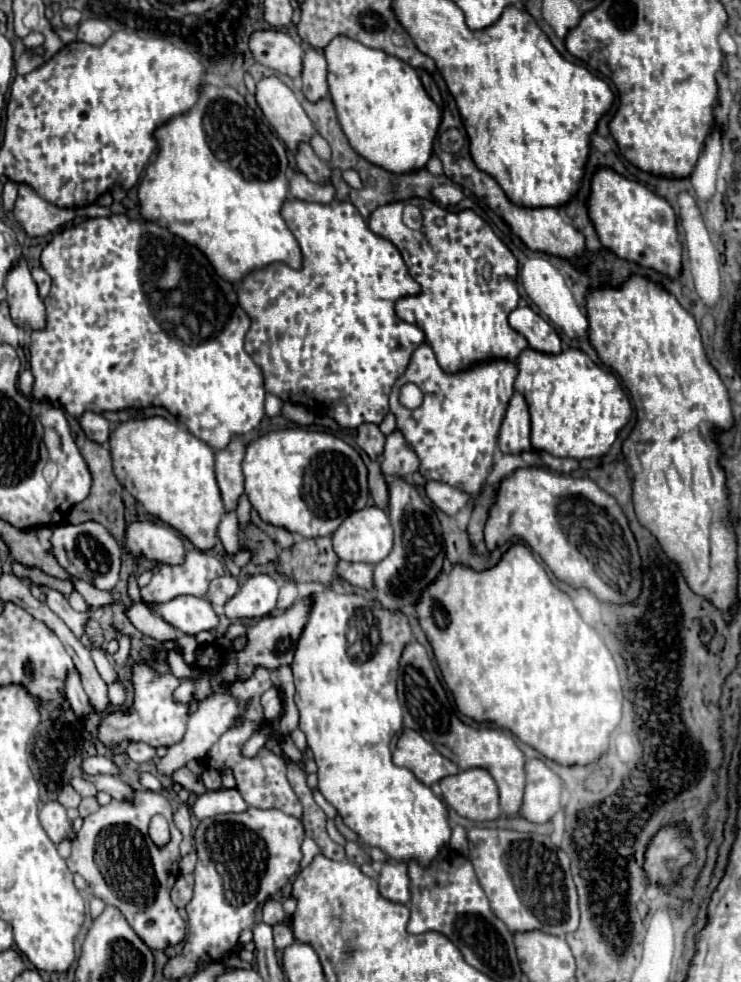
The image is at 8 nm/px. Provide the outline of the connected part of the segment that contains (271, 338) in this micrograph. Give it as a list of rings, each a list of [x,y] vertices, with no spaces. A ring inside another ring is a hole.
[[[285,200],[285,204],[281,206],[281,216],[287,222],[289,230],[293,232],[293,236],[297,238],[297,242],[299,242],[303,264],[301,264],[299,270],[293,270],[293,268],[289,268],[285,264],[269,264],[265,268],[249,272],[239,282],[237,298],[239,298],[241,308],[247,312],[249,320],[251,320],[249,334],[245,336],[245,352],[261,368],[263,380],[265,380],[265,390],[275,394],[275,396],[279,396],[283,402],[301,404],[301,406],[305,406],[309,410],[327,414],[329,418],[337,420],[337,424],[343,426],[343,428],[357,428],[361,424],[365,424],[365,422],[381,424],[381,420],[389,412],[389,392],[391,392],[391,386],[405,372],[413,350],[425,340],[425,334],[423,334],[421,328],[417,328],[413,324],[407,324],[403,320],[397,320],[397,314],[395,314],[395,302],[399,298],[403,298],[403,296],[417,294],[419,292],[419,284],[409,276],[407,266],[405,266],[399,250],[389,240],[373,234],[367,228],[367,222],[359,214],[359,210],[351,202],[337,202],[337,200],[333,200],[331,204],[317,204],[317,202],[305,202],[305,200]]]

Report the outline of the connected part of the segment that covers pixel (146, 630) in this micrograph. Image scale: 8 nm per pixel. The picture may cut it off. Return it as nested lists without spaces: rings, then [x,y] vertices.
[[[143,602],[141,604],[133,604],[127,610],[127,616],[131,620],[131,624],[145,636],[157,640],[157,642],[167,642],[167,640],[177,640],[183,633],[177,628],[173,628],[169,622],[161,620],[161,616],[157,616],[155,612],[151,612]]]

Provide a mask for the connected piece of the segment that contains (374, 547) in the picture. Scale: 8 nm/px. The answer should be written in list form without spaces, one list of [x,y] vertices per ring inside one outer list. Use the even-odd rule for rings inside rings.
[[[365,506],[363,510],[357,510],[349,514],[341,526],[333,532],[333,548],[337,556],[345,562],[367,562],[367,564],[379,564],[393,546],[393,528],[389,524],[387,514],[377,506]]]

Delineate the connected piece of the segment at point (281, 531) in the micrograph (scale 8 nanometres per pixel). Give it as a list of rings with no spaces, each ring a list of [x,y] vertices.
[[[251,510],[251,522],[257,524],[257,526],[267,534],[267,536],[271,536],[271,538],[273,538],[277,544],[281,544],[283,548],[291,548],[291,546],[293,546],[293,534],[291,534],[289,530],[263,522],[255,510]]]

